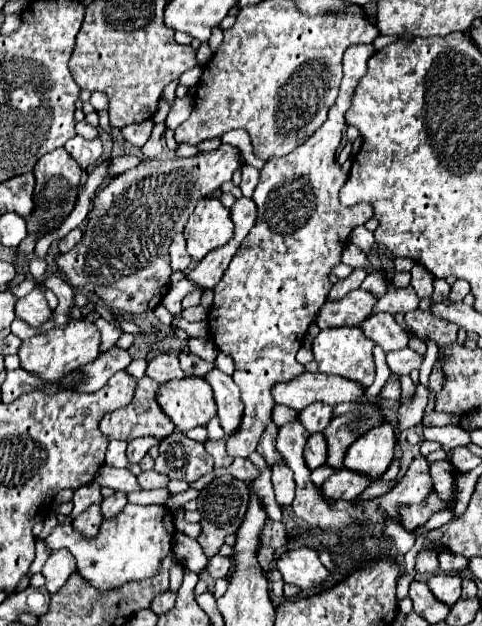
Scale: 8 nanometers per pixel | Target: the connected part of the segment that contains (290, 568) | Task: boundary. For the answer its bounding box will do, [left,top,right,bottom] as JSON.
[274,547,328,589]

